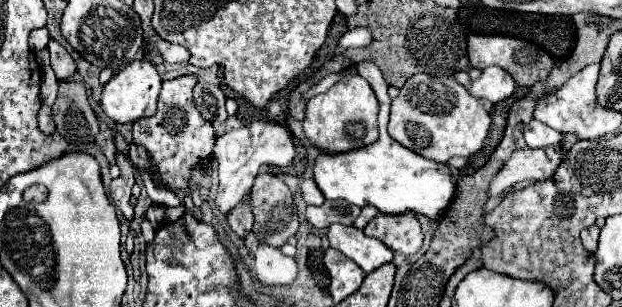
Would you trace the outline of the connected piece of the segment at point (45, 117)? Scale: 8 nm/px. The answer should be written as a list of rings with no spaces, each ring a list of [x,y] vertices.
[[[41,106],[41,110],[39,110],[39,130],[41,130],[45,136],[51,136],[51,134],[55,132],[55,124],[53,124],[51,108],[49,108],[49,106]]]

